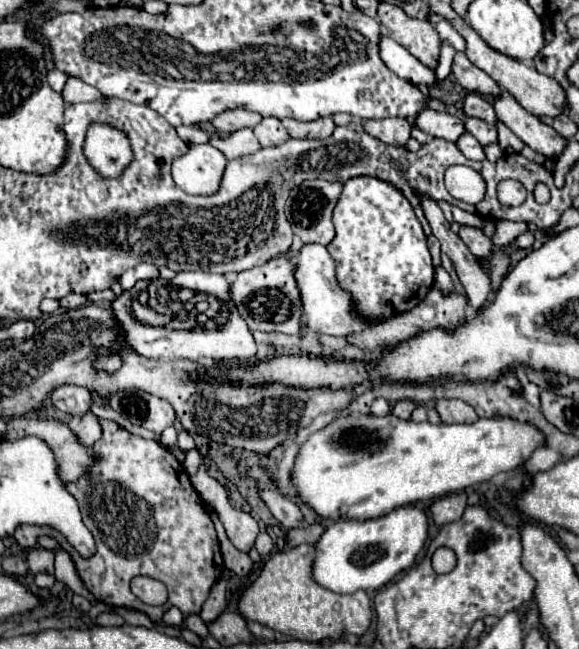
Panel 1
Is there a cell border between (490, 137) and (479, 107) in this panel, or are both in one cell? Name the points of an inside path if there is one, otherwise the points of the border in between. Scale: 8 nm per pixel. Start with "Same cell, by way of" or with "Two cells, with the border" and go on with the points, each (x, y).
Two cells, with the border (464, 114), (480, 118), (481, 120), (487, 122), (487, 124), (496, 125)

